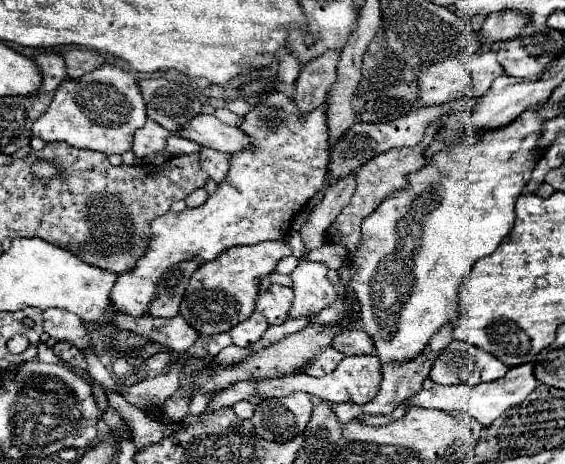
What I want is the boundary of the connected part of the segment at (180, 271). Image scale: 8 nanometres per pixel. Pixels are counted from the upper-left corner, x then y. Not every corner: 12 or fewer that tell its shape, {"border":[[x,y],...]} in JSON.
{"border":[[198,260],[180,262],[158,282],[152,316],[178,314]]}

